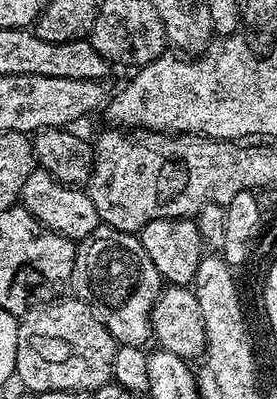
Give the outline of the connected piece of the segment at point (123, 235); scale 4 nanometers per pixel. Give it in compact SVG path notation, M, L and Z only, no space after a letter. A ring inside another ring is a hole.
M100 226L91 236L78 241L70 287L75 288L78 299L93 301L99 319L119 344L143 346L147 339L152 339L153 313L164 284L138 235Z

